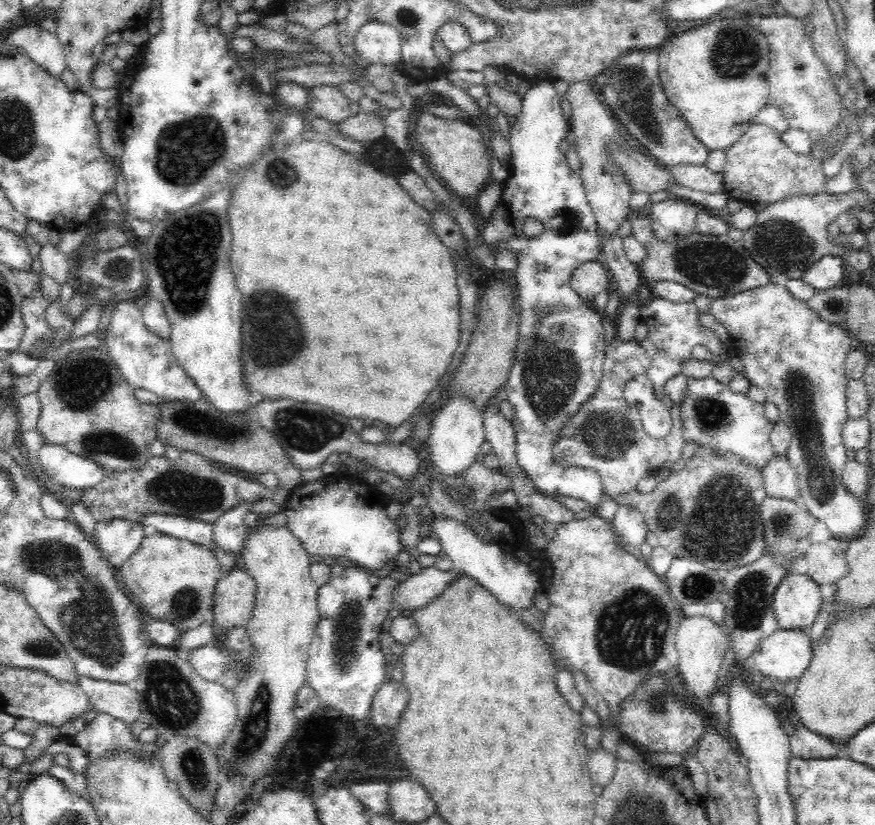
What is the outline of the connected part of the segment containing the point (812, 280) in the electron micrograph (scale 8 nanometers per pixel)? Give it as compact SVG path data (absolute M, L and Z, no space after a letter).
M828 254L822 260L818 260L804 276L802 280L806 280L808 284L812 284L816 290L830 290L834 286L838 286L838 282L842 282L846 270L844 270L844 262L842 256L836 254Z

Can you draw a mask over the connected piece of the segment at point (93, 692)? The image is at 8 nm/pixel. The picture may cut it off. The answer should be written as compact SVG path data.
M80 678L78 686L90 698L90 706L96 712L106 712L126 724L132 724L142 716L142 706L136 690L128 684Z

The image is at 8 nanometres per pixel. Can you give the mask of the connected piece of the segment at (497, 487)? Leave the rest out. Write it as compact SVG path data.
M482 458L476 460L460 478L464 478L462 482L466 482L468 486L474 488L472 492L472 500L474 506L478 510L486 510L486 496L492 492L502 492L502 490L510 490L510 482L504 476L504 472L498 470L490 470L488 466L484 466Z

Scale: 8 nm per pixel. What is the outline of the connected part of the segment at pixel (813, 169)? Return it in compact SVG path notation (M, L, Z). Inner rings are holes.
M754 124L740 142L734 144L726 152L728 162L724 166L724 194L732 200L742 200L750 206L758 204L774 204L778 200L786 200L794 194L818 194L824 192L828 176L822 170L822 160L812 156L798 156L794 154L774 132L762 124Z

